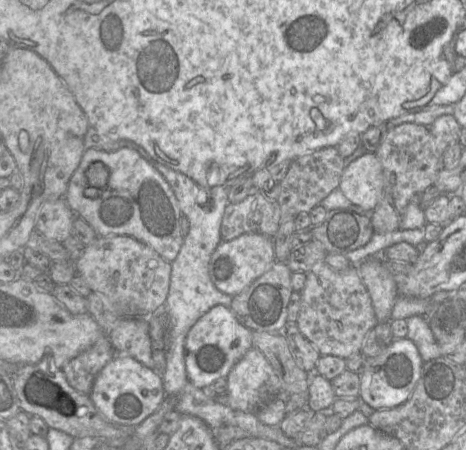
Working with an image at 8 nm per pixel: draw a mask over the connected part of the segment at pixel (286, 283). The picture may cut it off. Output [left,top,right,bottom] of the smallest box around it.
[230,262,293,333]

